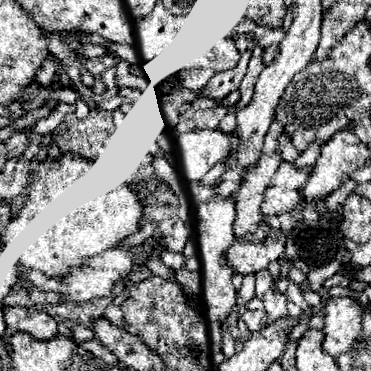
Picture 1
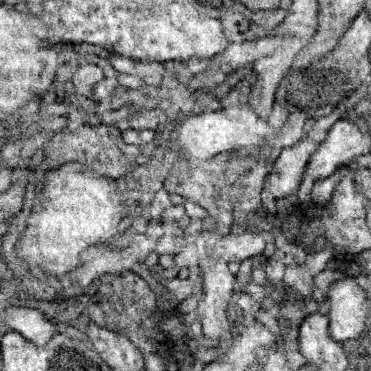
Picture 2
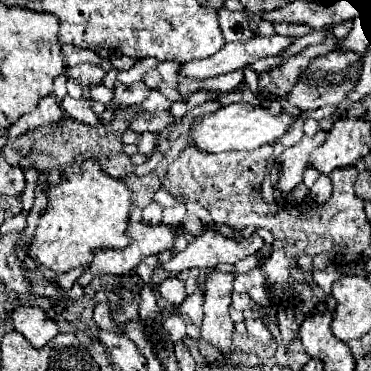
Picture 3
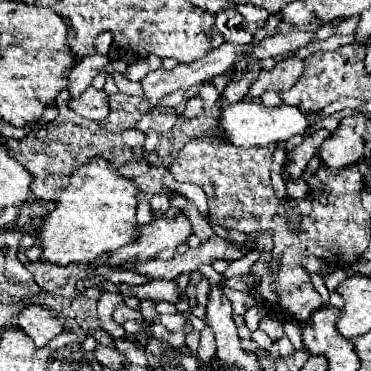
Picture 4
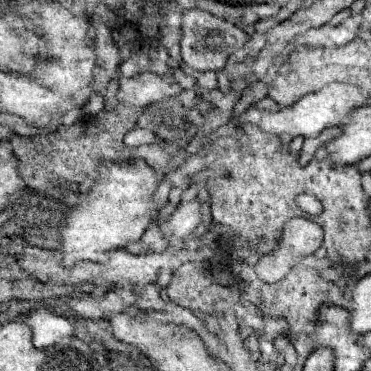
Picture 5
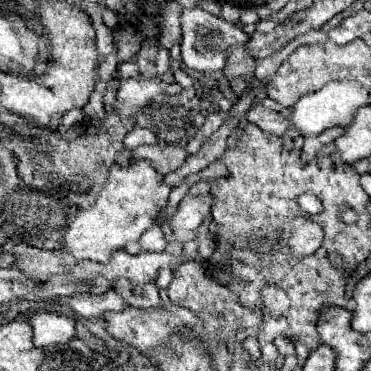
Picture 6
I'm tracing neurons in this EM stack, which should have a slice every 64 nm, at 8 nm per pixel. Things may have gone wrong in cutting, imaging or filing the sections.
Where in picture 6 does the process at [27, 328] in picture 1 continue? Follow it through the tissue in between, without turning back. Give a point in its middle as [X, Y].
[50, 328]

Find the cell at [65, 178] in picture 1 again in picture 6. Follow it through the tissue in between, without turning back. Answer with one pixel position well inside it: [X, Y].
[136, 197]

